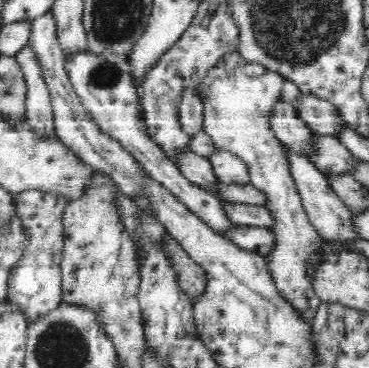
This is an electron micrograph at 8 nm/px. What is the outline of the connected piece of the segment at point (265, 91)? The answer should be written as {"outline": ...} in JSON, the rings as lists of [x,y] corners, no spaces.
{"outline":[[[229,51],[207,71],[197,91],[205,106],[204,132],[212,138],[217,150],[243,161],[250,172],[251,184],[267,195],[267,210],[277,217],[277,226],[271,230],[277,233],[279,248],[267,256],[273,279],[277,287],[296,304],[302,316],[312,322],[323,302],[313,288],[313,280],[314,272],[322,261],[324,240],[314,231],[302,207],[295,177],[291,174],[291,152],[275,136],[271,127],[283,85],[283,77],[279,74],[259,64],[245,62],[239,53]]]}

